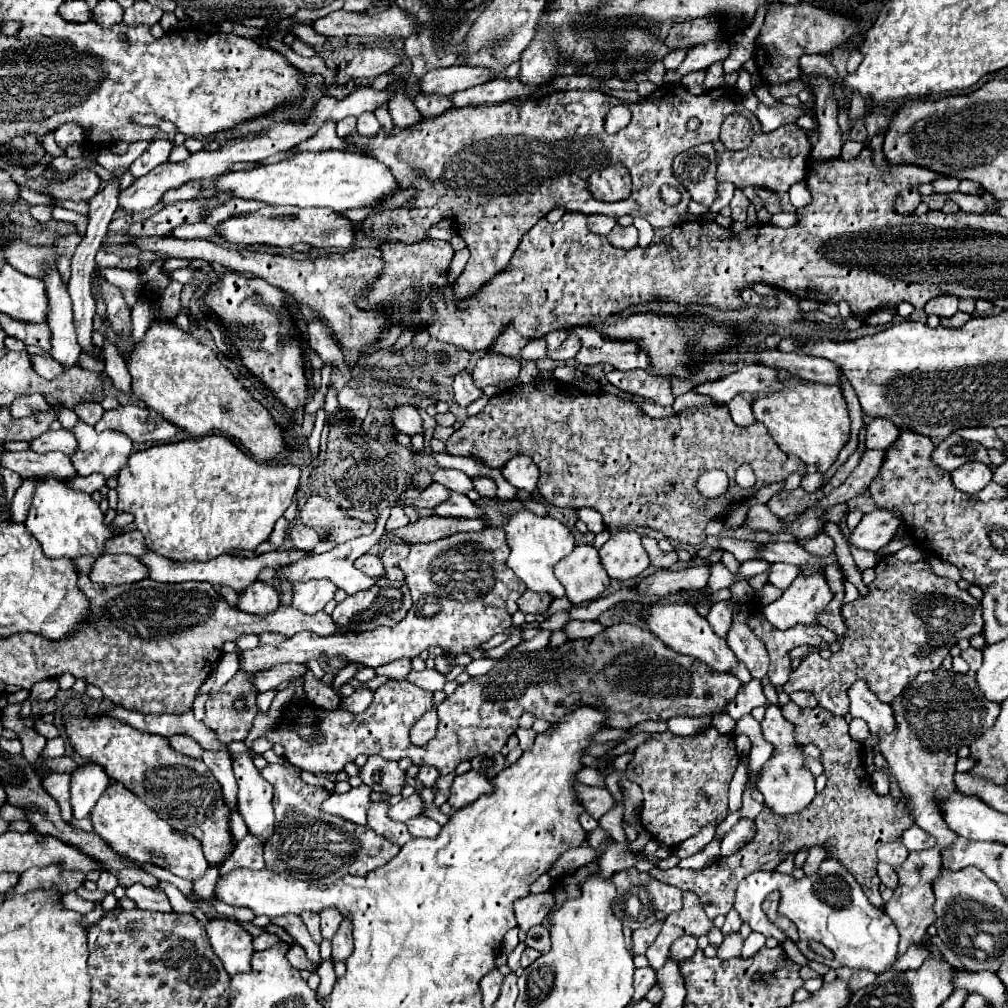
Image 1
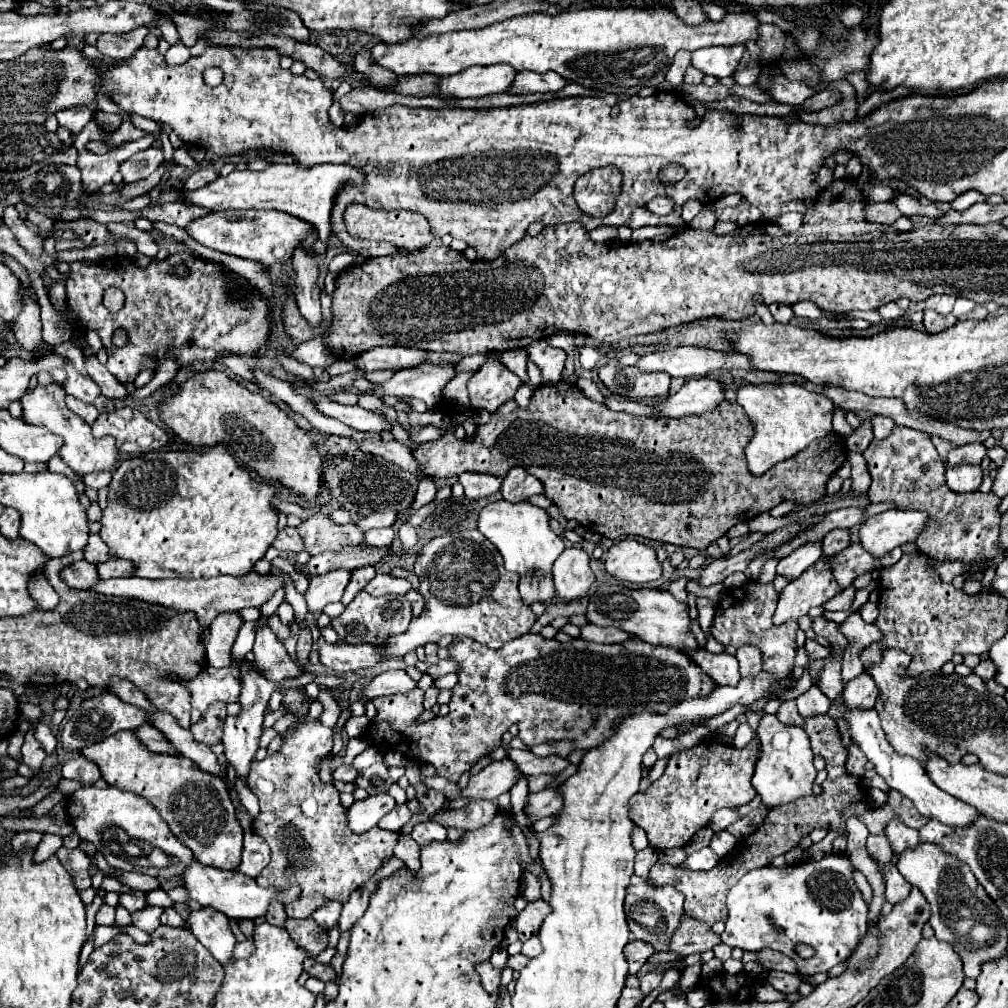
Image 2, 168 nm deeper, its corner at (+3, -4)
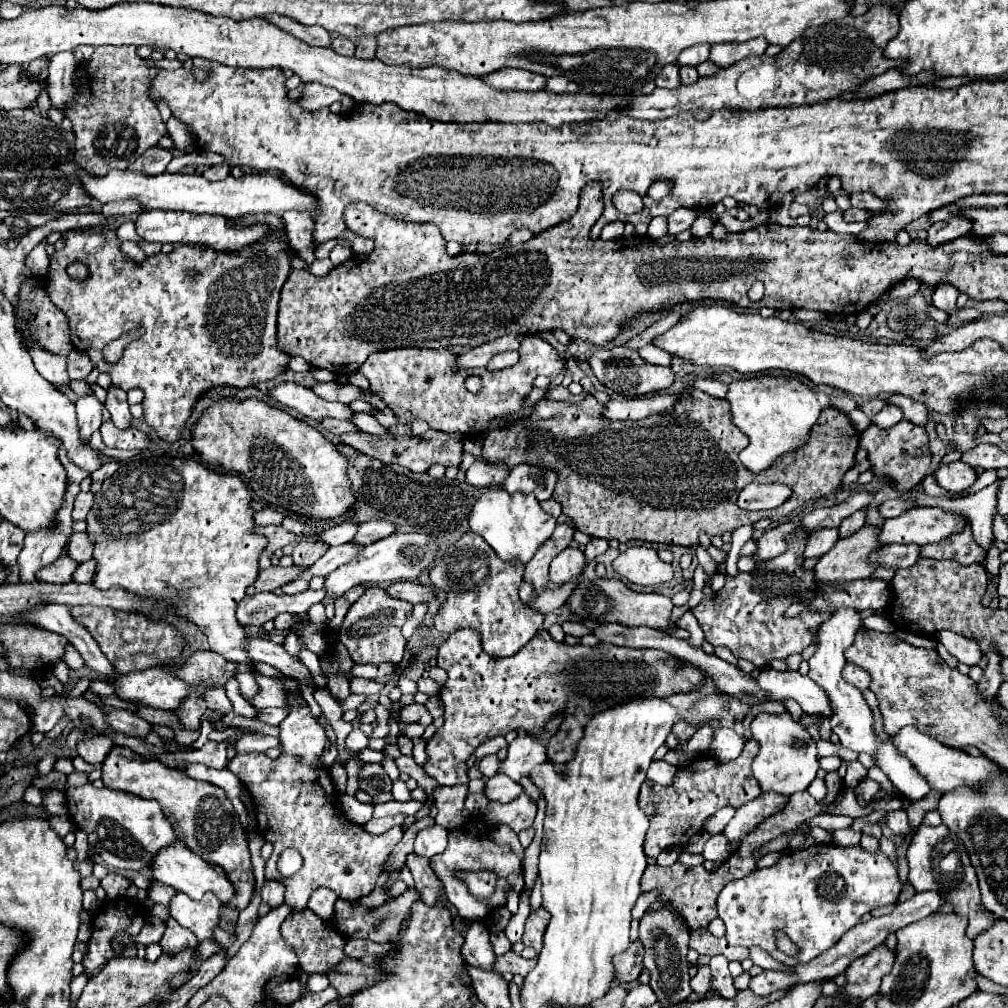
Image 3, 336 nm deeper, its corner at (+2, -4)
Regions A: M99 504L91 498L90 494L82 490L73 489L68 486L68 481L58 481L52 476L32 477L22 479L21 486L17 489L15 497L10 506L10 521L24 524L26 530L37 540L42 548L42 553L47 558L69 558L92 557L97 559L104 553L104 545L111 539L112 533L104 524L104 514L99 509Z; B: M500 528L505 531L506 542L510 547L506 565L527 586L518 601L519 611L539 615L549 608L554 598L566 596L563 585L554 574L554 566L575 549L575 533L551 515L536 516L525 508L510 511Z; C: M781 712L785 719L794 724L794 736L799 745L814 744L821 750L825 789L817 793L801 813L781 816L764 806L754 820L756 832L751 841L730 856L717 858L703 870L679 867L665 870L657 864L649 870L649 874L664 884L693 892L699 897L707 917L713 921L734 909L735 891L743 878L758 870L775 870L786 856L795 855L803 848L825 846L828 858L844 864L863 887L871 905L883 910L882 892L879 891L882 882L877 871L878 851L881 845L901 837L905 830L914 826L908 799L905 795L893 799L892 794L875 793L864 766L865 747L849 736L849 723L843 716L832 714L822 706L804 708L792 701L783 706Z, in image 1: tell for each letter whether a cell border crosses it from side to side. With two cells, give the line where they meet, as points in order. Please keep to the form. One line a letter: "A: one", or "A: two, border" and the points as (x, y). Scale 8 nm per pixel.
A: two, border (32, 479), (35, 486), (25, 522)
B: two, border (527, 589), (549, 593), (554, 597)
C: one

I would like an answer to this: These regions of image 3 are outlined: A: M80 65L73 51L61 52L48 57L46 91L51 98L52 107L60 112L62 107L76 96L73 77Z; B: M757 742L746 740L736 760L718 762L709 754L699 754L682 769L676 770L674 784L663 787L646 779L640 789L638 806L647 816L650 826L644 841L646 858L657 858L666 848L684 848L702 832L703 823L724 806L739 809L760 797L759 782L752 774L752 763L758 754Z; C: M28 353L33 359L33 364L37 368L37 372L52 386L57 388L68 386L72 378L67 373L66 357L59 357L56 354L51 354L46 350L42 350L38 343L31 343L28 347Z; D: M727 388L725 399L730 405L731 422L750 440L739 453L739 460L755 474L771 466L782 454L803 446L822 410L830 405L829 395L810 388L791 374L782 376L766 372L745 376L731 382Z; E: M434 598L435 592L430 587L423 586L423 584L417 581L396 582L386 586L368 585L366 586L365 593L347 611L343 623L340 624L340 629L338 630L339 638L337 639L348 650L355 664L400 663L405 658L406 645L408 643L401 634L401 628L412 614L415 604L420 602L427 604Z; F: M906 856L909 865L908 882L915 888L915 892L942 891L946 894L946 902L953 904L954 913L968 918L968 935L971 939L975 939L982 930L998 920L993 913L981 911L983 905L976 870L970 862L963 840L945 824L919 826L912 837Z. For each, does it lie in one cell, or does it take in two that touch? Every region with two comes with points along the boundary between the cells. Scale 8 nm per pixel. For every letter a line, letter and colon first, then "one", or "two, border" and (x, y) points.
A: one
B: one
C: one
D: one
E: two, border (385, 586), (385, 590), (393, 597), (409, 601), (413, 605)
F: one

